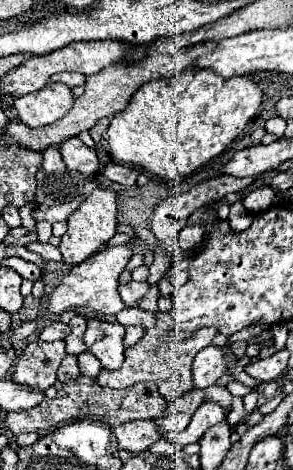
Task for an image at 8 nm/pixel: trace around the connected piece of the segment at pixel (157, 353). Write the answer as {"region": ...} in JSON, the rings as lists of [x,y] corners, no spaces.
{"region":[[[157,312],[157,326],[153,330],[147,330],[145,336],[141,338],[141,342],[137,342],[135,346],[125,350],[125,362],[119,370],[103,370],[97,378],[97,382],[101,386],[109,386],[109,388],[125,388],[125,382],[141,382],[141,380],[151,380],[157,384],[161,396],[167,402],[173,402],[177,398],[181,398],[187,390],[193,388],[191,384],[191,362],[195,358],[195,354],[209,346],[213,336],[217,334],[215,328],[201,328],[197,330],[193,336],[189,336],[189,340],[179,342],[177,348],[173,348],[171,352],[165,352],[161,346],[161,338],[165,338],[165,330],[169,330],[169,314],[161,314]]]}

